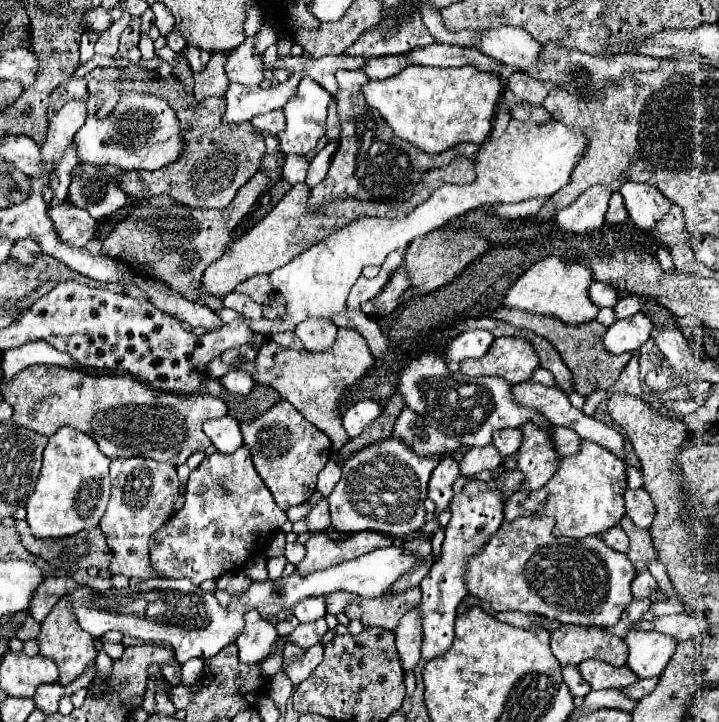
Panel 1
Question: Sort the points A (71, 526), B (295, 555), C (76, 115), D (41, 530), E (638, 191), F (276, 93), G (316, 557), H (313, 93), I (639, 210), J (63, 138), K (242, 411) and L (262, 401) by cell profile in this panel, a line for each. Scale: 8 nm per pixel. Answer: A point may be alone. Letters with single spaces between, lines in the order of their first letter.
A D
B
C J
E I
F
G
H
K L

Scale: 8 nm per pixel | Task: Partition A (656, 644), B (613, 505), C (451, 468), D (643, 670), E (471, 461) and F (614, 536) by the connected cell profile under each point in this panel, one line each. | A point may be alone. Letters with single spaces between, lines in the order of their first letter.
A D
B
C
E
F

